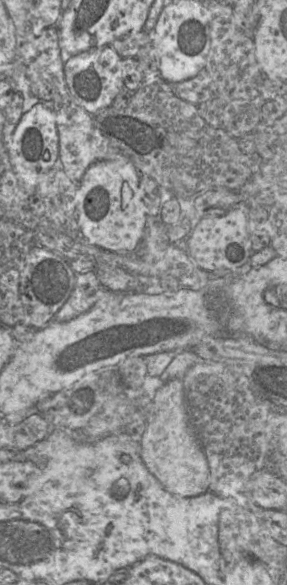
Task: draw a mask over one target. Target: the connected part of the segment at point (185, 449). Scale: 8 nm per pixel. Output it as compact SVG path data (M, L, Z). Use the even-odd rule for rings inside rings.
M172 379L156 390L139 444L145 466L167 491L182 497L197 496L209 491L209 466L190 422L183 380Z

